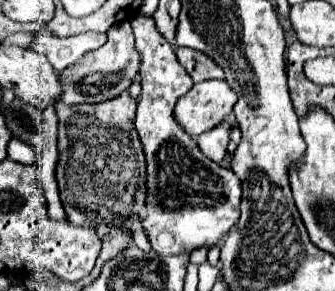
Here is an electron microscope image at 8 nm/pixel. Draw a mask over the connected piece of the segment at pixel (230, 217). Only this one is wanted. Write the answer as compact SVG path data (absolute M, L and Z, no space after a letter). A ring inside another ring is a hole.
M135 16L131 20L137 50L141 52L141 96L137 102L135 130L143 144L147 162L147 218L141 220L143 230L155 252L171 256L173 252L191 252L201 246L213 246L221 234L229 232L237 222L237 208L241 202L241 182L237 176L213 164L197 148L191 138L173 120L175 102L187 94L193 80L177 62L173 46L157 32L155 24L147 16Z

